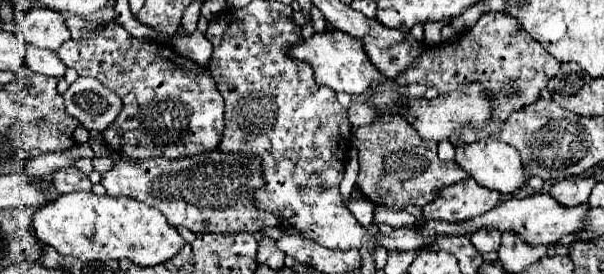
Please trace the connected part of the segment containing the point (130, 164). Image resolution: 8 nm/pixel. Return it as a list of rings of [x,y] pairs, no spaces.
[[[211,151],[209,155],[195,155],[195,157],[185,157],[185,159],[161,159],[161,157],[151,157],[151,159],[139,159],[139,161],[129,161],[129,159],[119,159],[115,161],[113,169],[101,175],[101,185],[107,189],[111,197],[131,197],[137,199],[149,207],[157,207],[167,221],[173,227],[187,227],[193,233],[257,233],[263,227],[275,227],[279,225],[279,219],[275,215],[265,215],[263,211],[257,211],[253,207],[253,189],[257,189],[263,183],[261,179],[261,163],[257,159],[249,159],[245,155],[225,155],[221,151]]]

